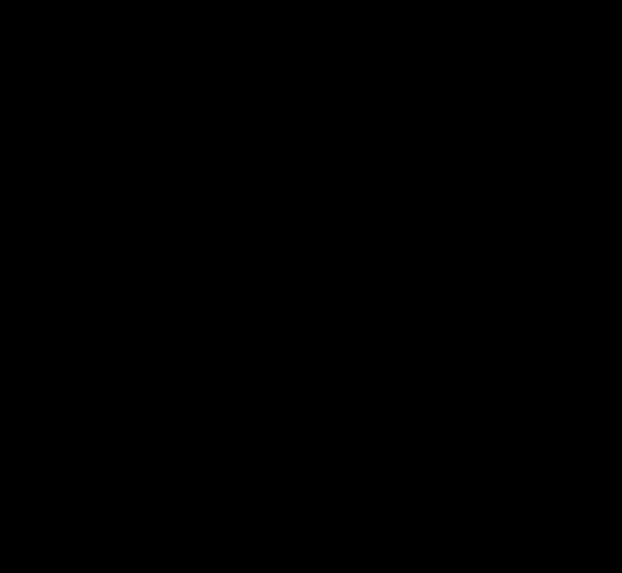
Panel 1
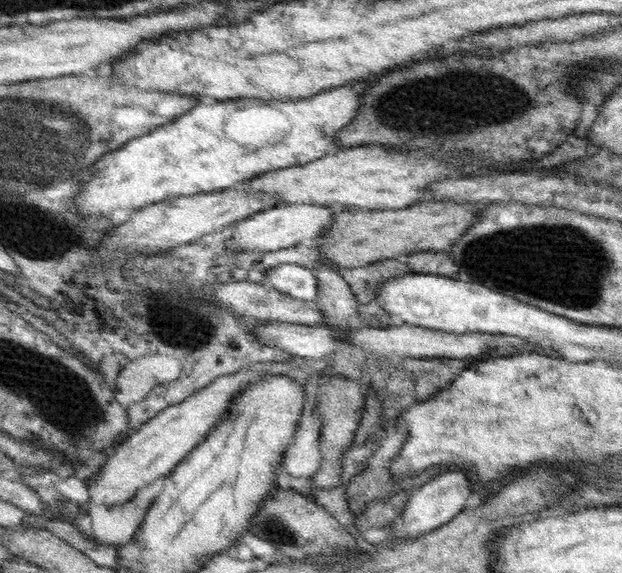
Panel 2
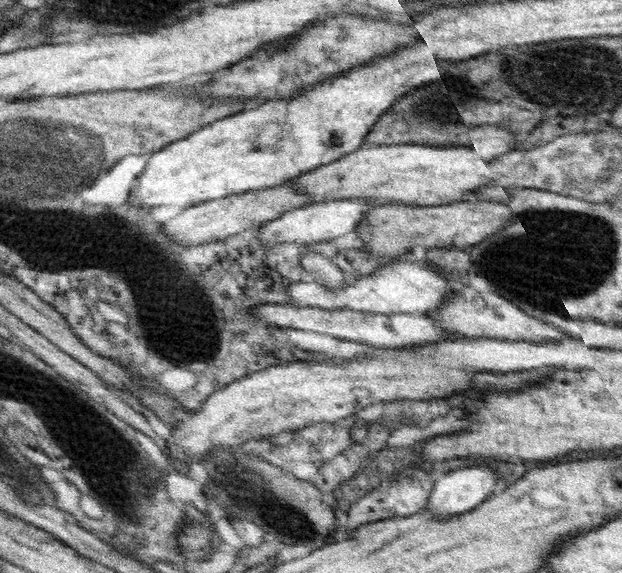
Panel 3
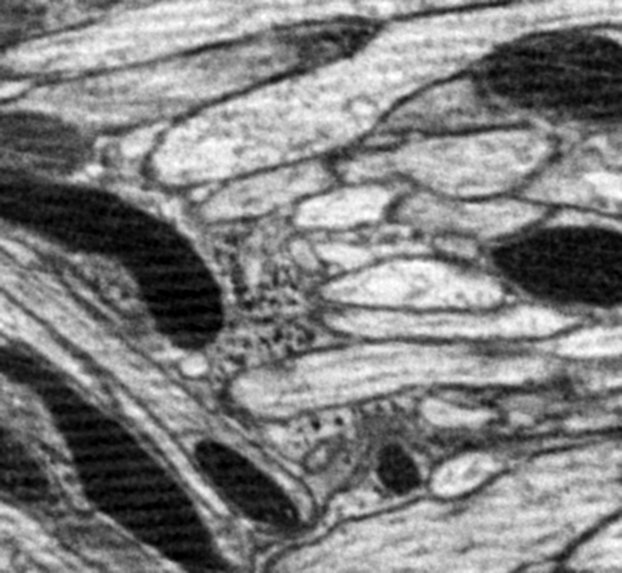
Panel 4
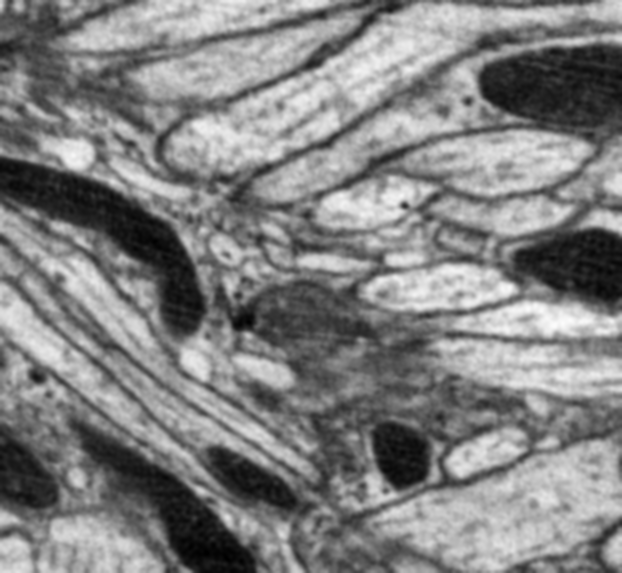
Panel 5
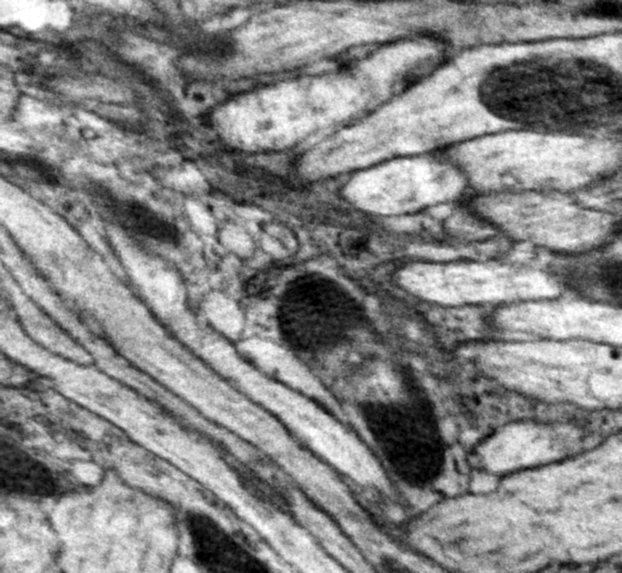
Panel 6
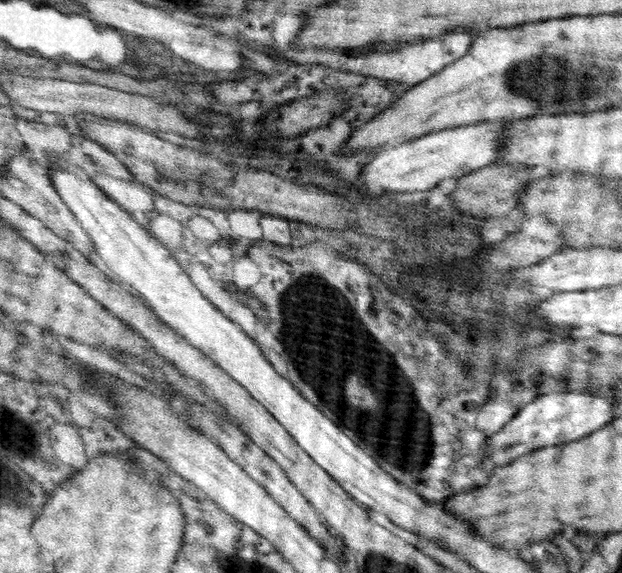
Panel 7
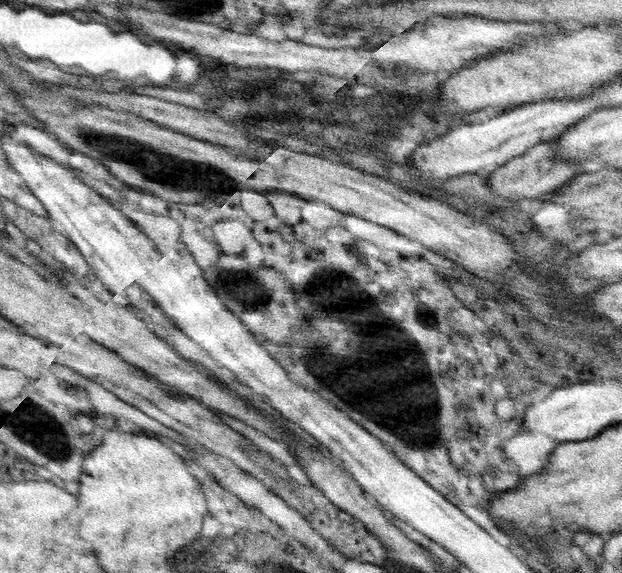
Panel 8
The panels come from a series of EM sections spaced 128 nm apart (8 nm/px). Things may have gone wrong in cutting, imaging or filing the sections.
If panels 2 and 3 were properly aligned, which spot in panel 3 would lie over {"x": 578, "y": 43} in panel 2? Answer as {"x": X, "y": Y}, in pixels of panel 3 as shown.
{"x": 565, "y": 39}

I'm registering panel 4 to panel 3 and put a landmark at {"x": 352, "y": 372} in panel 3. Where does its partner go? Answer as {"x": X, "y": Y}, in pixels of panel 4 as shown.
{"x": 335, "y": 366}

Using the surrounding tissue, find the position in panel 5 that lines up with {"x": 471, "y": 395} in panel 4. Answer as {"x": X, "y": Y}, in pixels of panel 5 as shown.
{"x": 466, "y": 394}

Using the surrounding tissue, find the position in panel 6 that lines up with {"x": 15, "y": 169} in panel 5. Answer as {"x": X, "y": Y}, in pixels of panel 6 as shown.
{"x": 19, "y": 160}

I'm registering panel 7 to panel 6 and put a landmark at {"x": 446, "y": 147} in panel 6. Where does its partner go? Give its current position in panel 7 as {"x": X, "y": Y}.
{"x": 449, "y": 135}

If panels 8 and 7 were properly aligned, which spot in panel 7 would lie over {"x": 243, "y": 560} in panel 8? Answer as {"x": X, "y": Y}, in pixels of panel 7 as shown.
{"x": 232, "y": 569}

